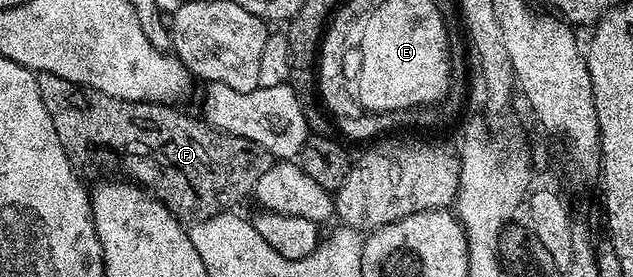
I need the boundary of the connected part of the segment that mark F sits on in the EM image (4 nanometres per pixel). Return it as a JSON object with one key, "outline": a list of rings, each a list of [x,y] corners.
{"outline":[[[40,71],[37,78],[41,101],[45,101],[49,117],[53,117],[53,129],[57,129],[72,164],[80,168],[103,167],[107,159],[95,150],[108,151],[130,182],[151,192],[184,225],[200,223],[234,208],[238,199],[254,192],[261,173],[273,162],[273,156],[261,145],[218,131],[202,118],[194,119],[178,111],[178,106],[130,103],[57,77],[52,71]]]}

